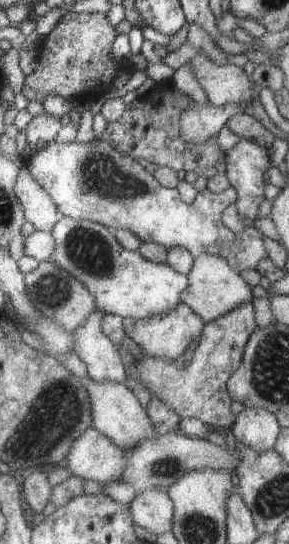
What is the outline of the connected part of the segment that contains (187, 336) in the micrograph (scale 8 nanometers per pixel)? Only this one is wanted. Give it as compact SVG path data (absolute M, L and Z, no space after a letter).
M184 302L175 311L155 315L148 319L135 320L132 318L124 319L124 331L150 357L167 359L177 362L183 358L187 347L195 340L201 340L207 321L200 317L189 305Z

